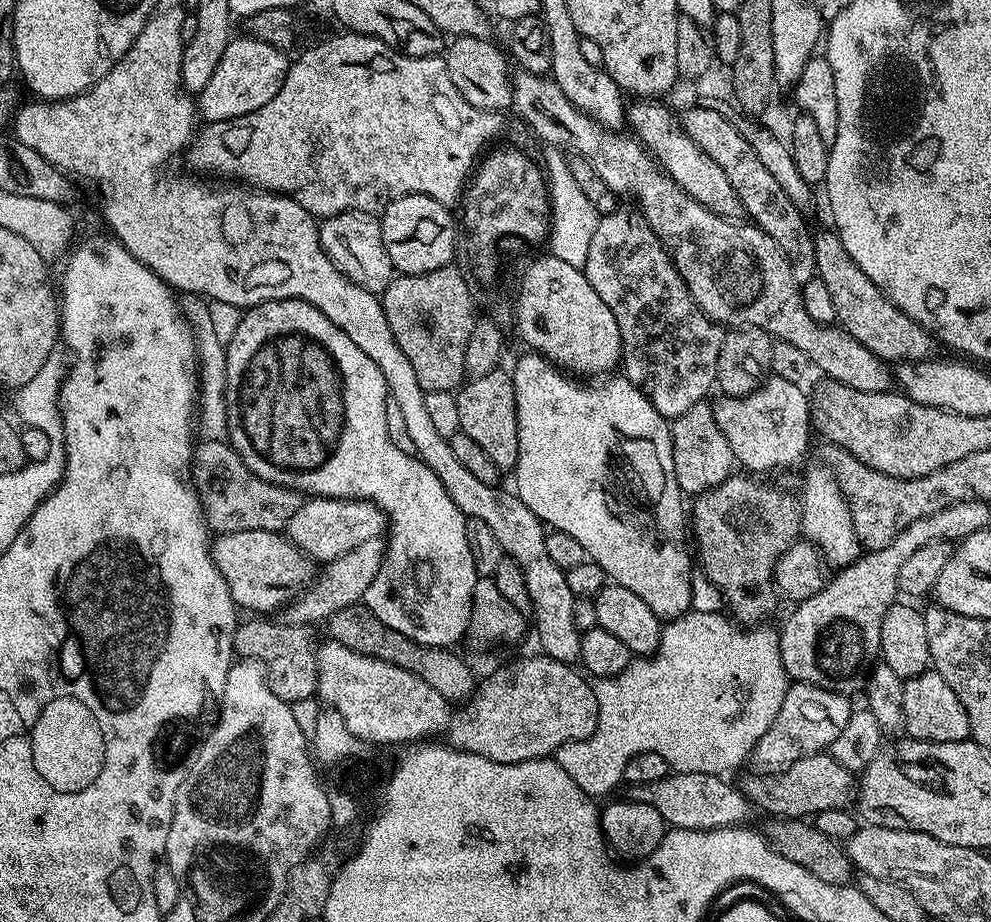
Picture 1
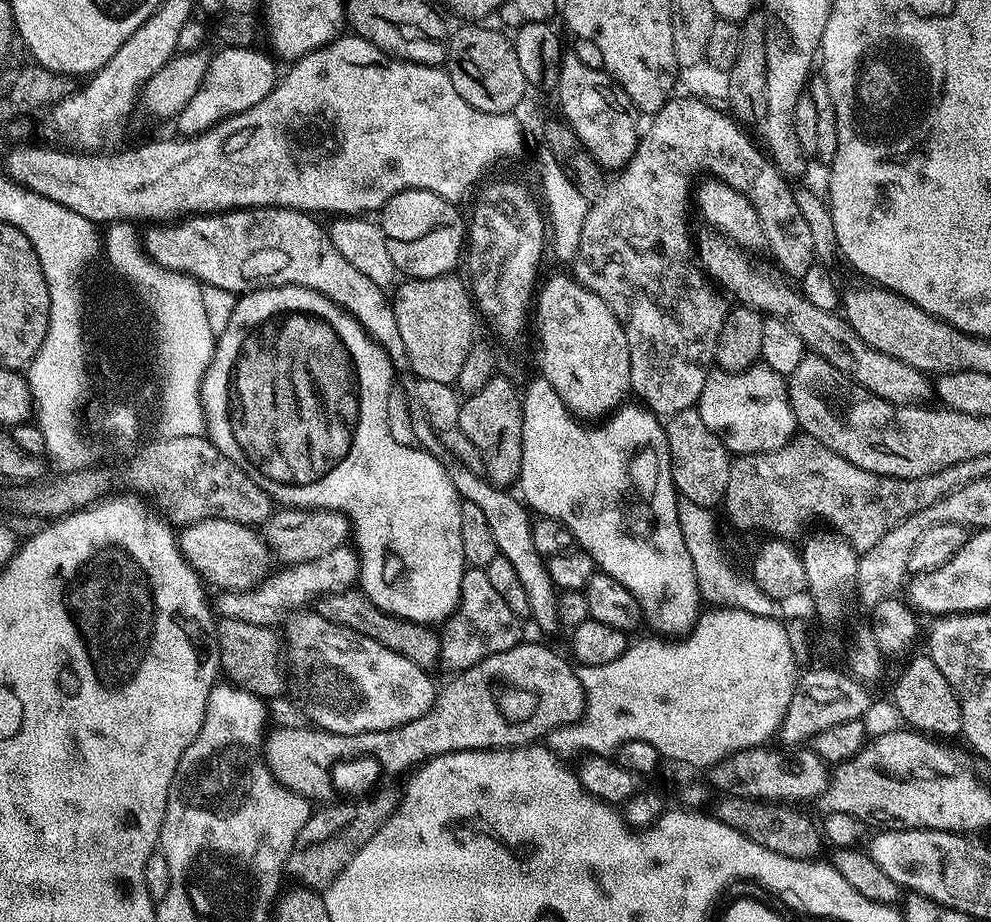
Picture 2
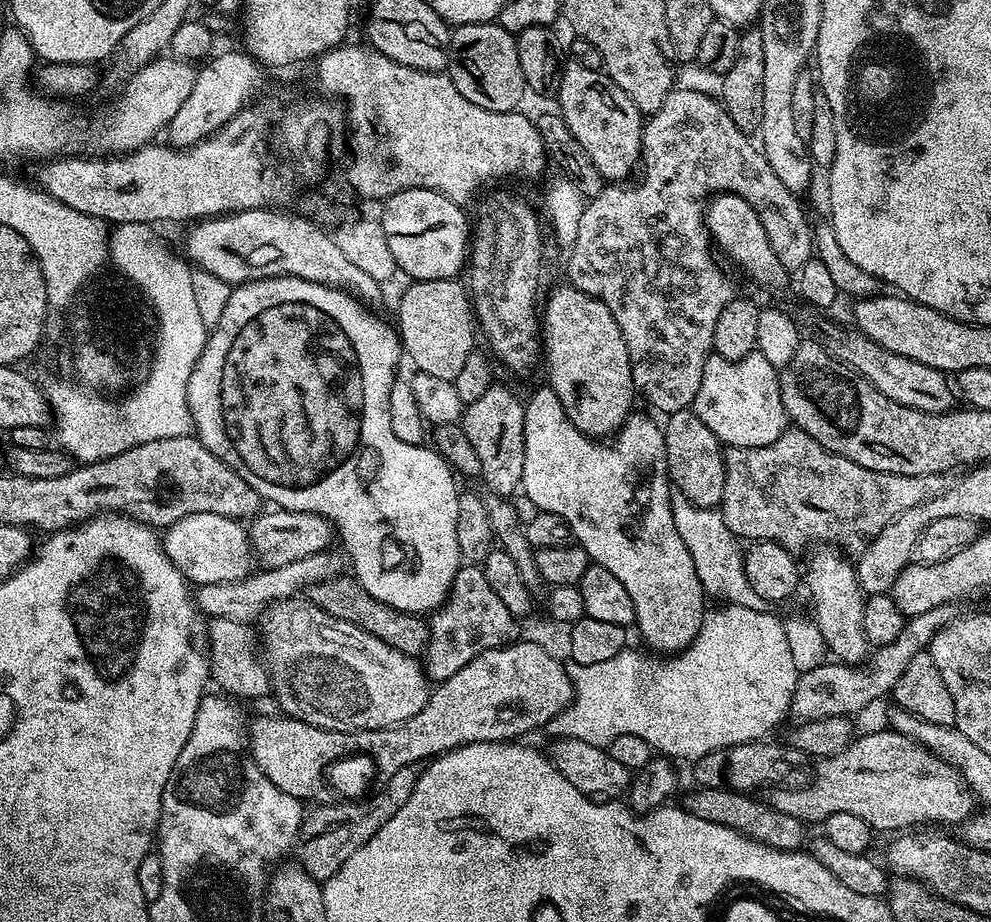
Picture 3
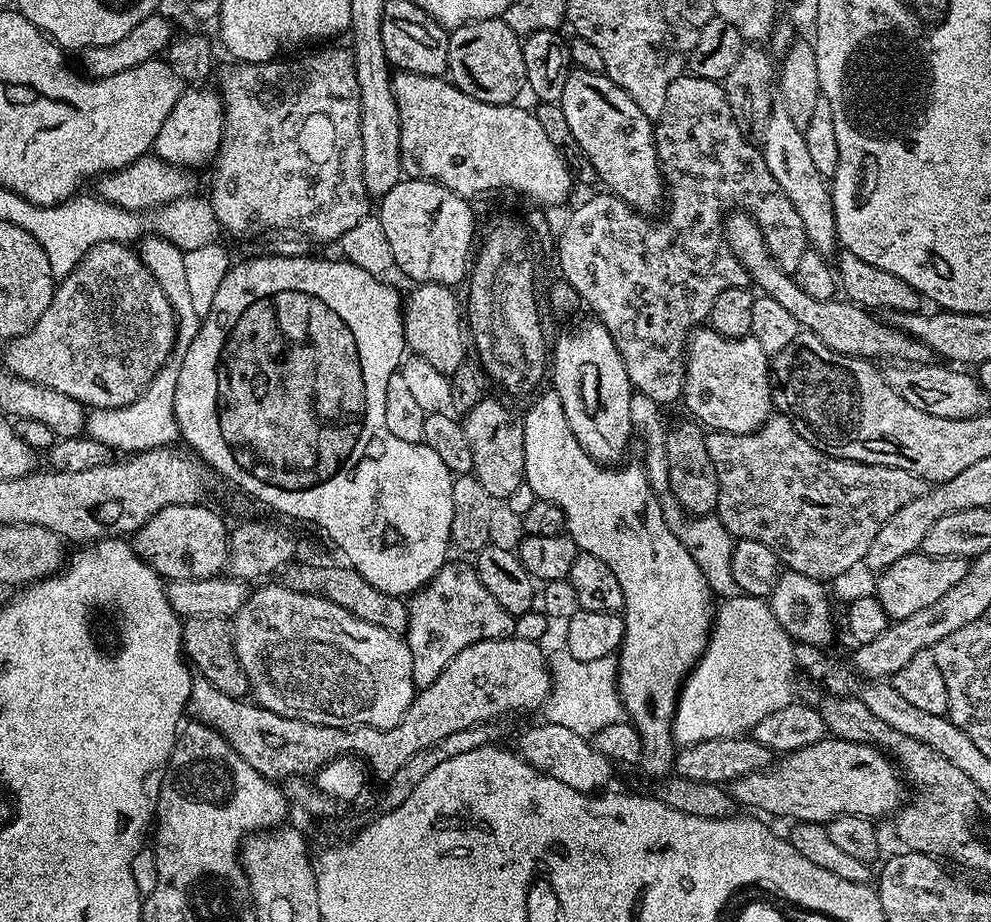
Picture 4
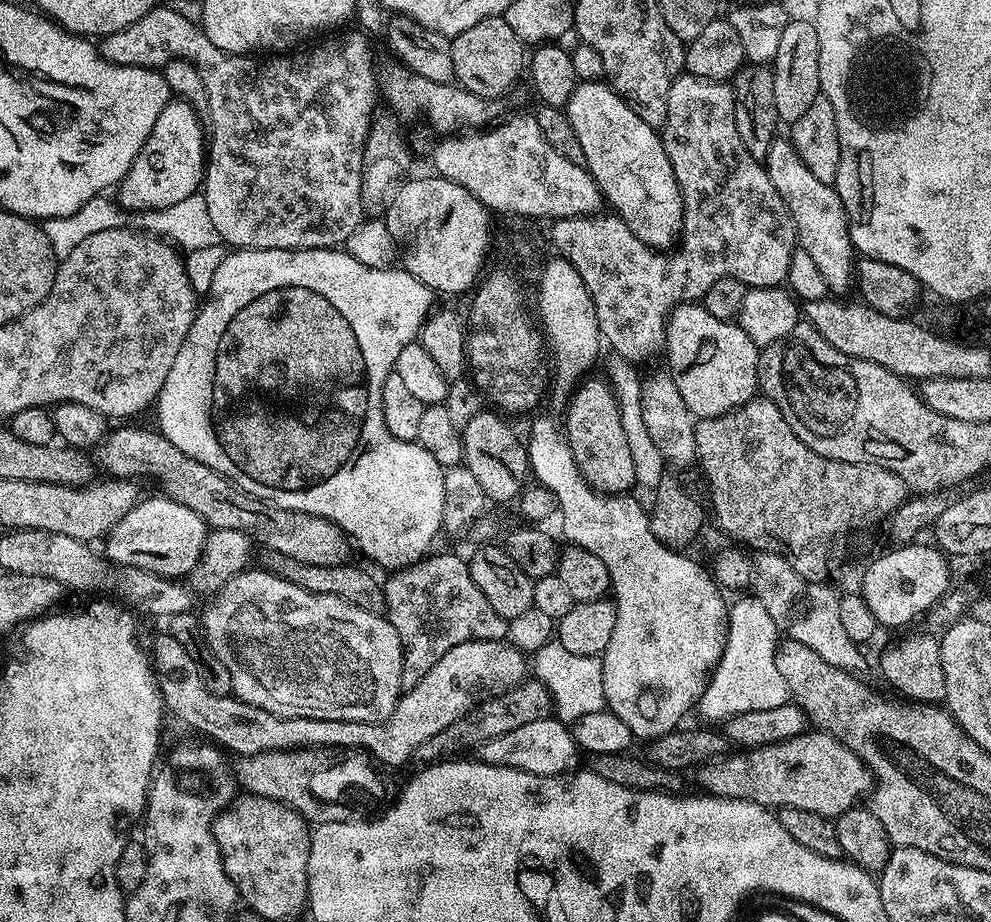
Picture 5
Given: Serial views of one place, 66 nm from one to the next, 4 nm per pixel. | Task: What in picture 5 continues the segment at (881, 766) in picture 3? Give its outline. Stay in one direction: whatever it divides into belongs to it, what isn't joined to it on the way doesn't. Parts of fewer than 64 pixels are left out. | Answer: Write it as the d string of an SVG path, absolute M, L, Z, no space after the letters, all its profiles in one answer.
M805 730L800 736L790 738L786 742L778 742L770 746L762 746L761 748L749 748L743 754L736 754L740 756L732 756L733 754L725 755L723 758L711 763L703 765L699 769L700 784L705 793L709 796L721 796L721 798L730 798L731 800L745 800L746 802L754 802L758 806L769 810L779 810L782 808L793 808L794 810L810 810L810 814L818 814L819 816L827 816L835 818L841 816L846 810L857 807L861 803L860 800L869 795L874 787L872 778L872 771L868 769L862 762L862 758L858 758L858 754L854 754L854 750L850 750L842 742L838 742L838 738L834 738L829 732L822 732L819 730Z

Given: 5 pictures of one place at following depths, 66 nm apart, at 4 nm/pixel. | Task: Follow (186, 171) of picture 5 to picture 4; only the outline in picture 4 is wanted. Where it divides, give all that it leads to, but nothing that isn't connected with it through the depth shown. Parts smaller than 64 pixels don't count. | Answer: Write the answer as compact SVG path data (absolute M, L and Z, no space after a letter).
M192 86L181 91L178 102L174 102L174 110L170 110L166 122L162 122L162 130L158 130L154 145L154 155L177 168L200 168L220 151L223 133L224 102L220 99L219 91L212 89L211 92L208 86Z

